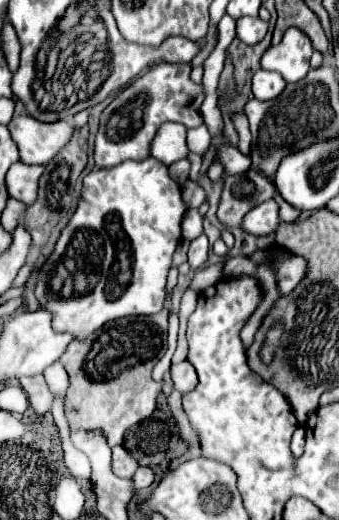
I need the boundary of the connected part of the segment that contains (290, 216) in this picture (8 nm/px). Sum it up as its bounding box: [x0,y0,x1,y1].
[275,194,299,222]

